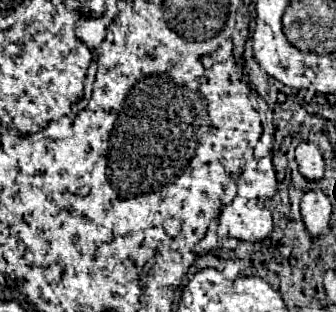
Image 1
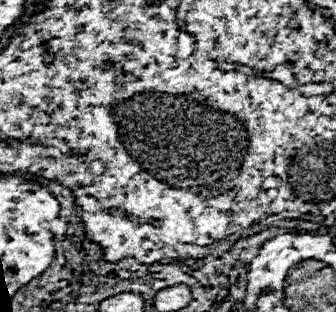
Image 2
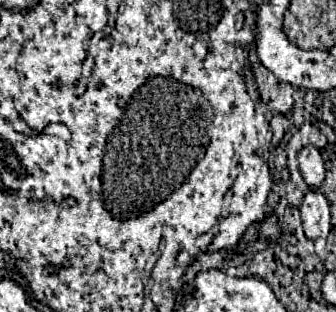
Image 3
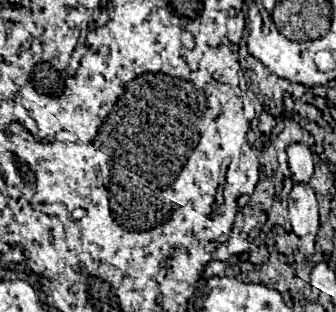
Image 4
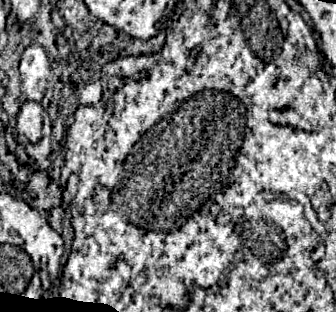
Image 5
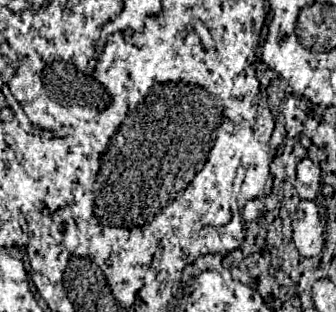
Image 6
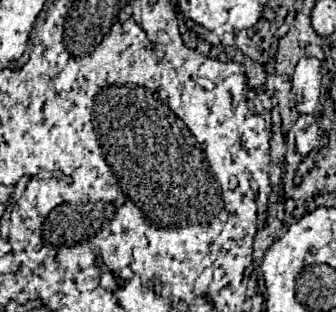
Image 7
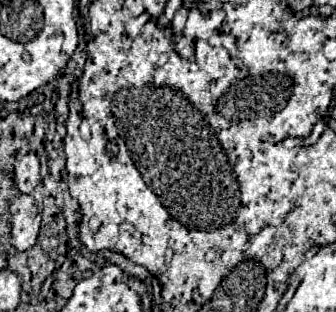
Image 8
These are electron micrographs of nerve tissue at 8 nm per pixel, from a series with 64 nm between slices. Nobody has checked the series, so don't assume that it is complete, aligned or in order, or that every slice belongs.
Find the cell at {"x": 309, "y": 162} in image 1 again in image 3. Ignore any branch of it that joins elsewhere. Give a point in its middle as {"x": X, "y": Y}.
{"x": 311, "y": 164}

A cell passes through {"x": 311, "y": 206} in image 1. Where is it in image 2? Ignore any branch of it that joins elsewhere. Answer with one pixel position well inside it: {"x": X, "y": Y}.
{"x": 127, "y": 308}

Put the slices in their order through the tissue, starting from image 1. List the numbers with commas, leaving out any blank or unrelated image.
1, 2, 3, 4, 5, 6, 7, 8

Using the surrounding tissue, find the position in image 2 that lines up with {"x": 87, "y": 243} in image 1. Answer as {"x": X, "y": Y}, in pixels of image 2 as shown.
{"x": 75, "y": 82}

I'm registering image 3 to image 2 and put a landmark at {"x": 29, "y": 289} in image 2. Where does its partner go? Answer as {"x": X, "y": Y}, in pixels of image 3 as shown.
{"x": 290, "y": 305}

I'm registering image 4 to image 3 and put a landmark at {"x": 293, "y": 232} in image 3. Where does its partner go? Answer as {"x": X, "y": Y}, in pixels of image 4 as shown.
{"x": 282, "y": 226}

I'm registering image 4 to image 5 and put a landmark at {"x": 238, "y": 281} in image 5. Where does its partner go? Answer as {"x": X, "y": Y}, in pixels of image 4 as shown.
{"x": 70, "y": 36}

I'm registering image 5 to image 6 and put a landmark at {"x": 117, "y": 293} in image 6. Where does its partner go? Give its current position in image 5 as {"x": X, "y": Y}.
{"x": 232, "y": 25}

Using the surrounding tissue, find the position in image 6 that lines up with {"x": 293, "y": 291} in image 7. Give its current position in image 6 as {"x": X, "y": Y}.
{"x": 296, "y": 22}

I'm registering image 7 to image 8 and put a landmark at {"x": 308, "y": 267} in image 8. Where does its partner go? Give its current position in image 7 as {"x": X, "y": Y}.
{"x": 22, "y": 50}

